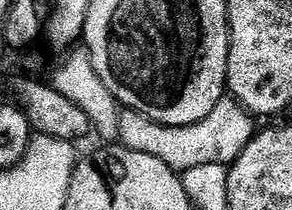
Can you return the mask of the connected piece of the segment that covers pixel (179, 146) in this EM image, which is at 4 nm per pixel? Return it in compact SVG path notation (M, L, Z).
M230 96L224 97L223 101L217 104L217 108L213 108L213 112L205 116L205 120L188 126L162 126L151 122L135 110L126 109L121 112L118 141L128 150L151 155L172 170L182 172L195 165L234 162L235 157L256 133L257 126L251 121L252 115Z

